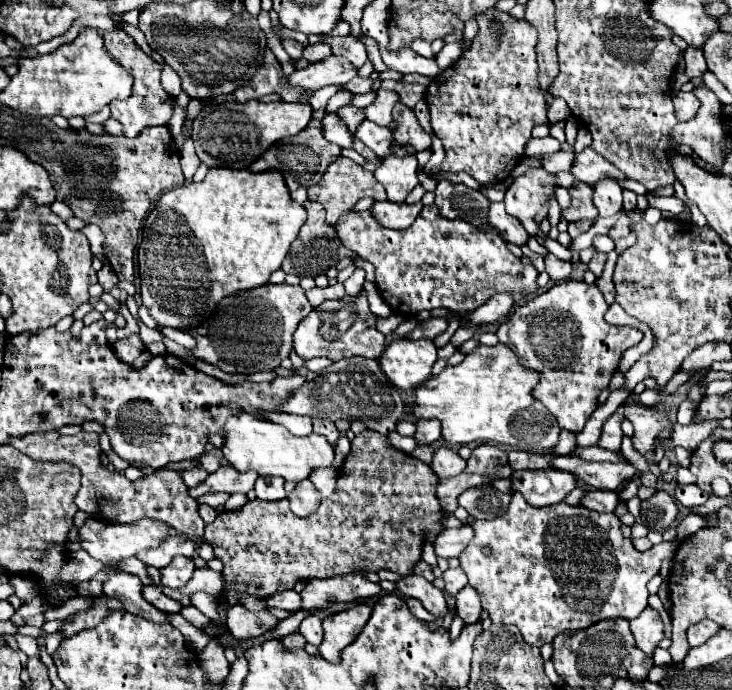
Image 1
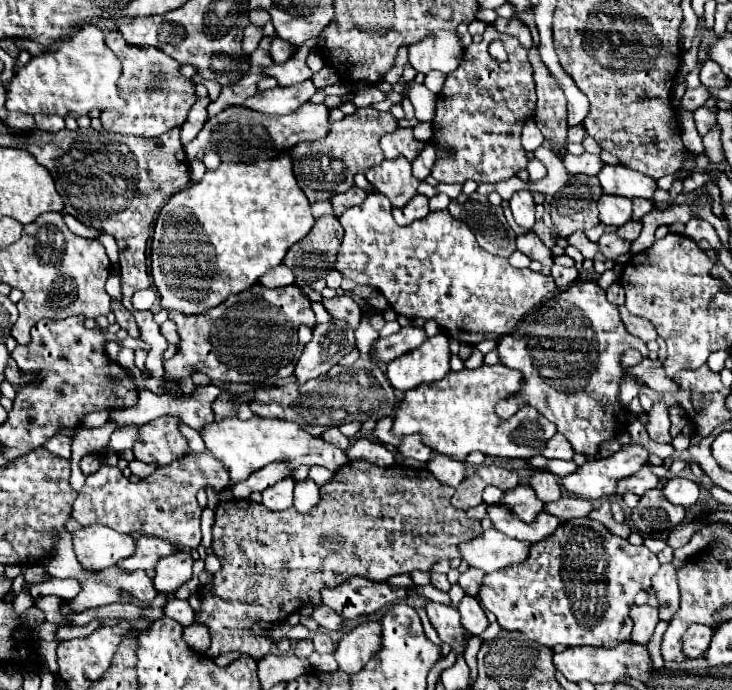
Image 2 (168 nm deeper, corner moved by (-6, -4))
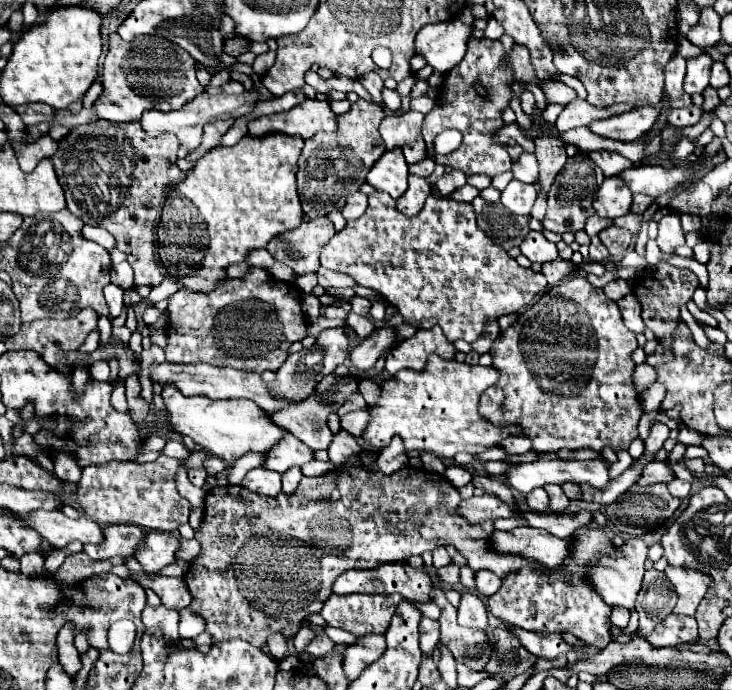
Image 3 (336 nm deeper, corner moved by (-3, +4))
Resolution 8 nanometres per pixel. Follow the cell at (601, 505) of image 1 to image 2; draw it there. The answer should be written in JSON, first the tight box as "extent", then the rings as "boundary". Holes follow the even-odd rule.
{"extent":[546,496,592,520],"boundary":[[[562,496],[558,502],[546,504],[546,512],[558,516],[560,520],[570,520],[570,518],[582,518],[592,512],[592,504],[584,498],[578,496]]]}

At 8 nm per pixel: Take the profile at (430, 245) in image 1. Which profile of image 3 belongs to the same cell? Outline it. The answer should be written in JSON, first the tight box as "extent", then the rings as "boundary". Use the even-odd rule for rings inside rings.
{"extent":[321,192,547,342],"boundary":[[[373,192],[369,196],[365,214],[357,220],[347,222],[347,226],[337,232],[327,246],[323,246],[321,266],[345,272],[359,286],[375,290],[399,310],[399,314],[405,318],[405,324],[417,330],[441,326],[443,334],[451,342],[459,338],[465,342],[475,342],[485,328],[485,320],[511,312],[523,312],[547,290],[547,280],[541,272],[521,268],[477,226],[475,210],[471,204],[435,196],[427,198],[423,210],[415,218],[407,218],[397,210],[397,202],[389,194]]]}

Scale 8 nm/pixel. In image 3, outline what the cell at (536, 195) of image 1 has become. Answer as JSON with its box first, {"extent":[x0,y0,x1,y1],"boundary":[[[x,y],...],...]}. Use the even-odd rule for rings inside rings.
{"extent":[501,180,537,214],"boundary":[[[511,180],[507,188],[501,192],[501,202],[513,214],[529,214],[531,206],[537,198],[537,190],[533,184],[523,184],[519,180]]]}

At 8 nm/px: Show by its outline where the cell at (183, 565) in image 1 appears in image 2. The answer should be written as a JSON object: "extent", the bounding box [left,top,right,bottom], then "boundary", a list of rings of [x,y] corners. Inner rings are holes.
{"extent":[154,552,194,592],"boundary":[[[176,552],[170,558],[162,558],[156,568],[154,588],[158,592],[176,592],[186,580],[192,578],[192,564],[194,558],[190,552]]]}

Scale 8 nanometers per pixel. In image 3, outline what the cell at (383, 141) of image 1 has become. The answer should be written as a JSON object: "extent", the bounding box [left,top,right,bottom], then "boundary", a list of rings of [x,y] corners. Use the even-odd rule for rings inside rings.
{"extent":[379,110,427,164],"boundary":[[[409,110],[403,116],[385,116],[379,126],[379,134],[387,150],[401,148],[407,164],[415,164],[427,158],[427,148],[419,134],[421,122],[423,122],[423,114]]]}

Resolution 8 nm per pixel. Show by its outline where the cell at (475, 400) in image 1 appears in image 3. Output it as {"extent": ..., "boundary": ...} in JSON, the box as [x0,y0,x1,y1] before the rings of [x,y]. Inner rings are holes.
{"extent":[361,354,523,458],"boundary":[[[431,354],[425,370],[399,370],[399,374],[381,382],[381,396],[369,406],[369,422],[361,436],[375,450],[385,448],[393,436],[401,436],[407,452],[425,450],[437,458],[453,458],[457,452],[485,452],[507,436],[523,436],[515,426],[501,434],[477,412],[479,394],[497,380],[499,372],[491,366],[471,366]]]}

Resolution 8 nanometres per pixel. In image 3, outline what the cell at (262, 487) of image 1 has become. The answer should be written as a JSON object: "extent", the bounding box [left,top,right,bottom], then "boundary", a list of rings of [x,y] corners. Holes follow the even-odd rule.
{"extent":[241,468,281,496],"boundary":[[[253,468],[243,478],[241,486],[263,496],[277,496],[281,492],[281,474],[275,474],[267,468]]]}

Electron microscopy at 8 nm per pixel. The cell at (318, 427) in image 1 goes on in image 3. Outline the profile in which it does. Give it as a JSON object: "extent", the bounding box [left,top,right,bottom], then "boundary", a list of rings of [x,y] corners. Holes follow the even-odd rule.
{"extent":[329,430,365,466],"boundary":[[[341,430],[339,434],[335,434],[335,436],[333,436],[333,442],[331,442],[331,446],[329,446],[329,458],[331,458],[331,462],[337,464],[337,466],[345,464],[351,454],[363,454],[363,452],[365,452],[365,448],[357,442],[357,438],[351,436],[351,434],[345,432],[345,430]]]}

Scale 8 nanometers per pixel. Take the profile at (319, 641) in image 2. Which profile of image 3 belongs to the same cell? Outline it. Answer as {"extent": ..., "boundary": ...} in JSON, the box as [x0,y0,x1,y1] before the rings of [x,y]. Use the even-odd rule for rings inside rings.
{"extent":[305,634,335,658],"boundary":[[[319,634],[319,636],[315,636],[315,640],[311,640],[311,644],[305,648],[305,652],[313,658],[321,658],[321,656],[329,654],[333,650],[333,646],[335,646],[335,642],[327,634]]]}

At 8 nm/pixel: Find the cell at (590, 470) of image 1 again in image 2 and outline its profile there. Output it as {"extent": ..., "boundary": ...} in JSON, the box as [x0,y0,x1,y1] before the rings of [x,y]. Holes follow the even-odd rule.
{"extent":[616,468,660,496],"boundary":[[[642,468],[642,470],[638,470],[632,476],[626,476],[626,478],[616,480],[616,494],[622,496],[626,492],[634,492],[634,494],[642,496],[646,490],[658,488],[658,486],[660,486],[660,478],[654,476],[648,468]]]}

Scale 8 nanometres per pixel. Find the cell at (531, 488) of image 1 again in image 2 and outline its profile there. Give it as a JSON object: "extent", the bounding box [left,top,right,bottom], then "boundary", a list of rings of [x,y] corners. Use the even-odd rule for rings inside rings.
{"extent":[502,484,544,522],"boundary":[[[518,484],[512,490],[508,490],[502,498],[502,502],[506,502],[506,506],[510,506],[510,510],[514,510],[518,516],[522,516],[524,522],[534,522],[536,516],[544,510],[544,502],[536,496],[532,486],[522,486]]]}

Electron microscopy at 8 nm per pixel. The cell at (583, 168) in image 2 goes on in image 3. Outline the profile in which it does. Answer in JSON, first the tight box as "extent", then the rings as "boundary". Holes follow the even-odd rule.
{"extent":[589,150,633,178],"boundary":[[[601,150],[601,152],[591,152],[589,158],[603,170],[603,174],[605,174],[607,178],[621,174],[621,172],[627,170],[627,168],[633,168],[633,162],[627,160],[627,158],[623,158],[623,156],[617,154],[617,152],[605,152],[605,150]]]}

